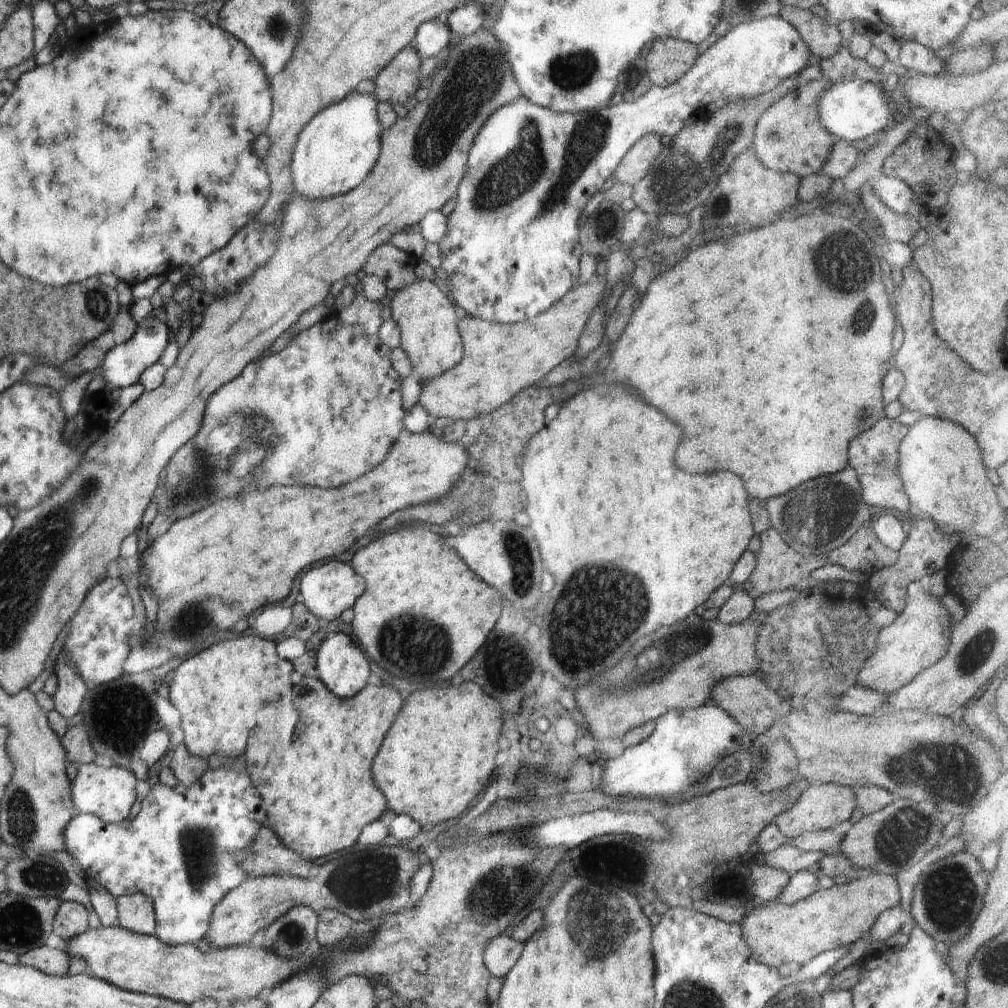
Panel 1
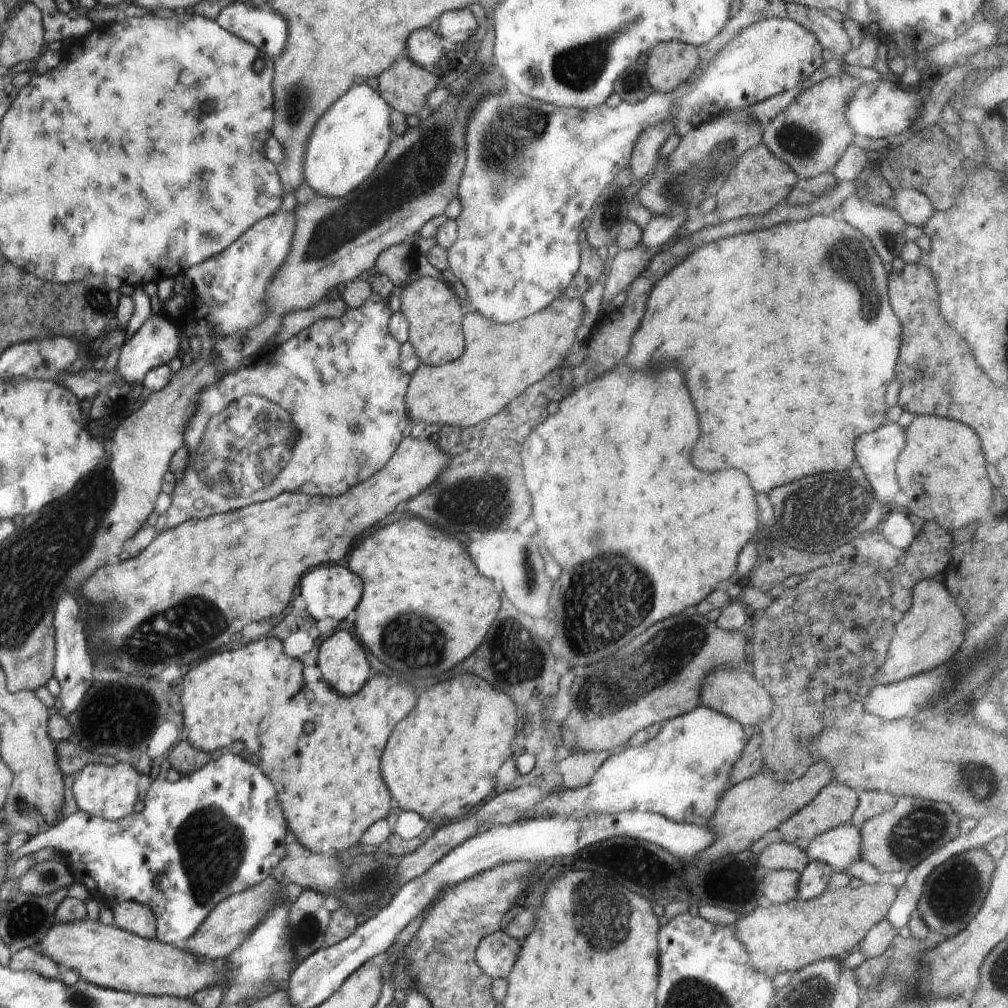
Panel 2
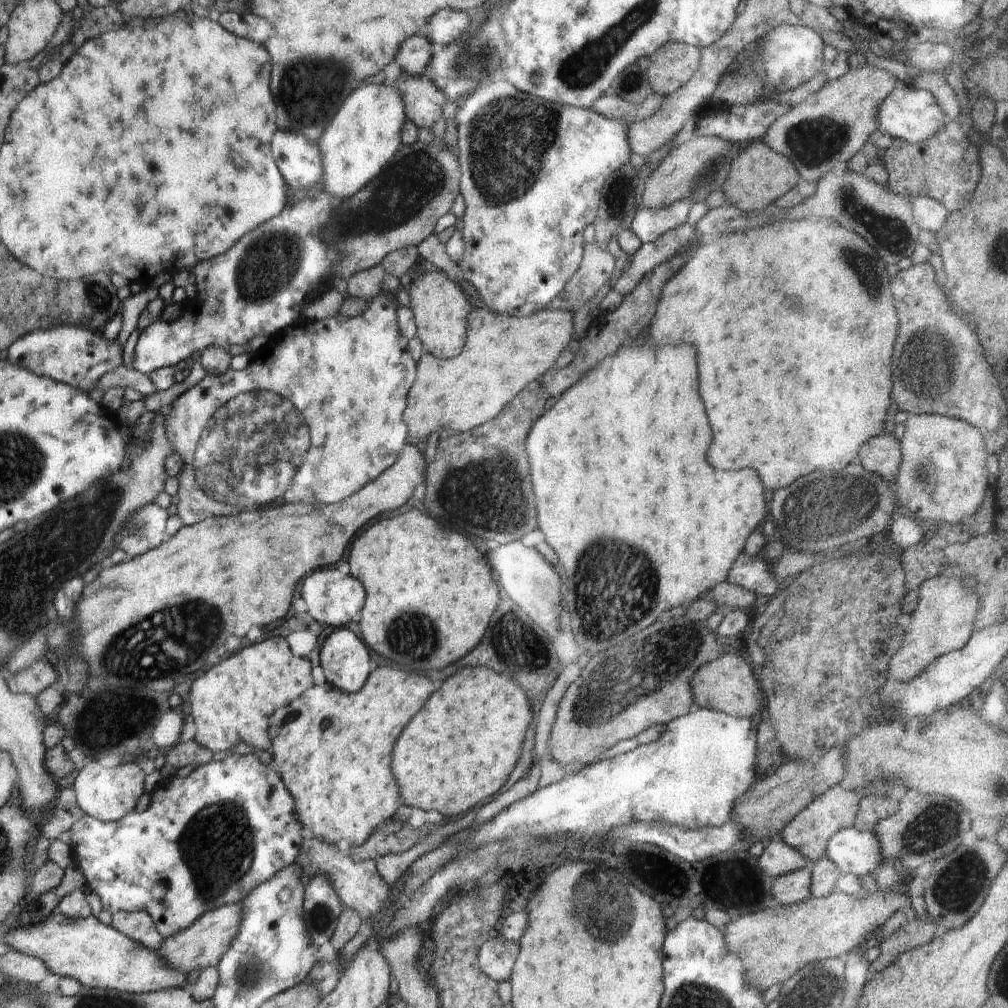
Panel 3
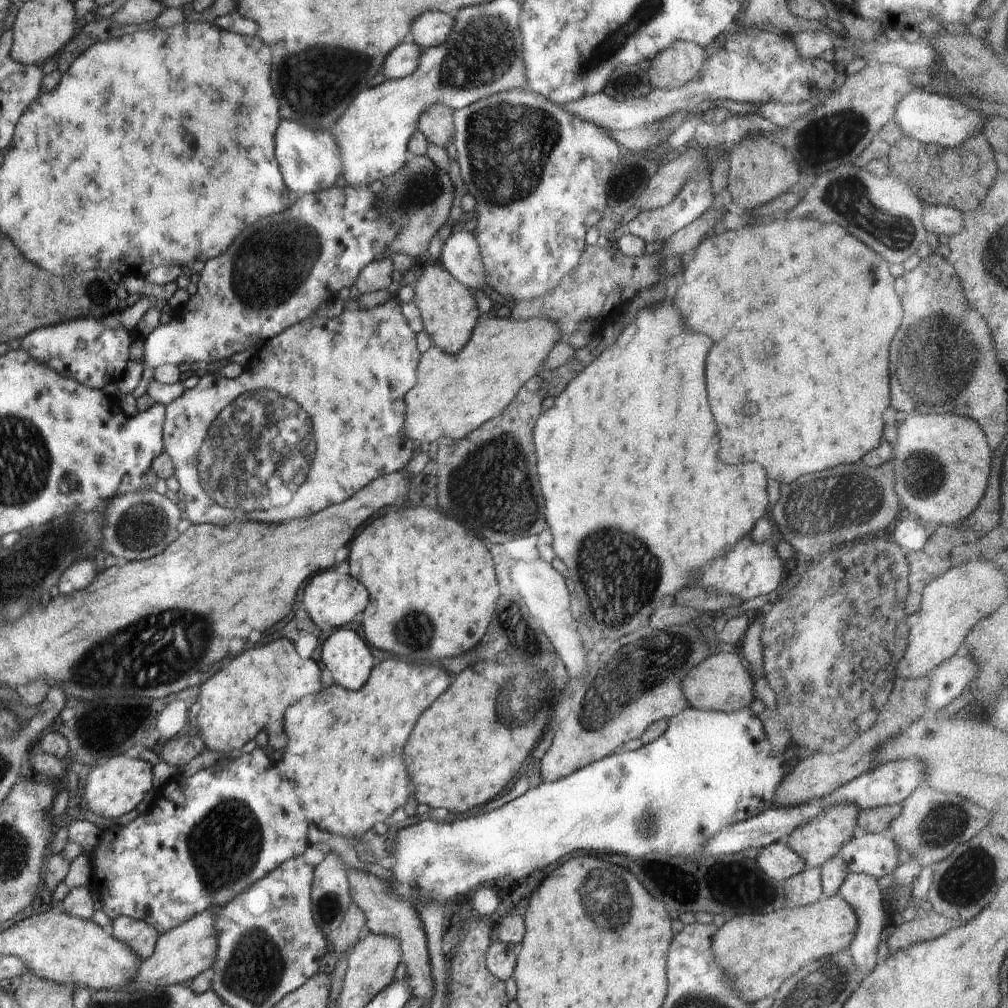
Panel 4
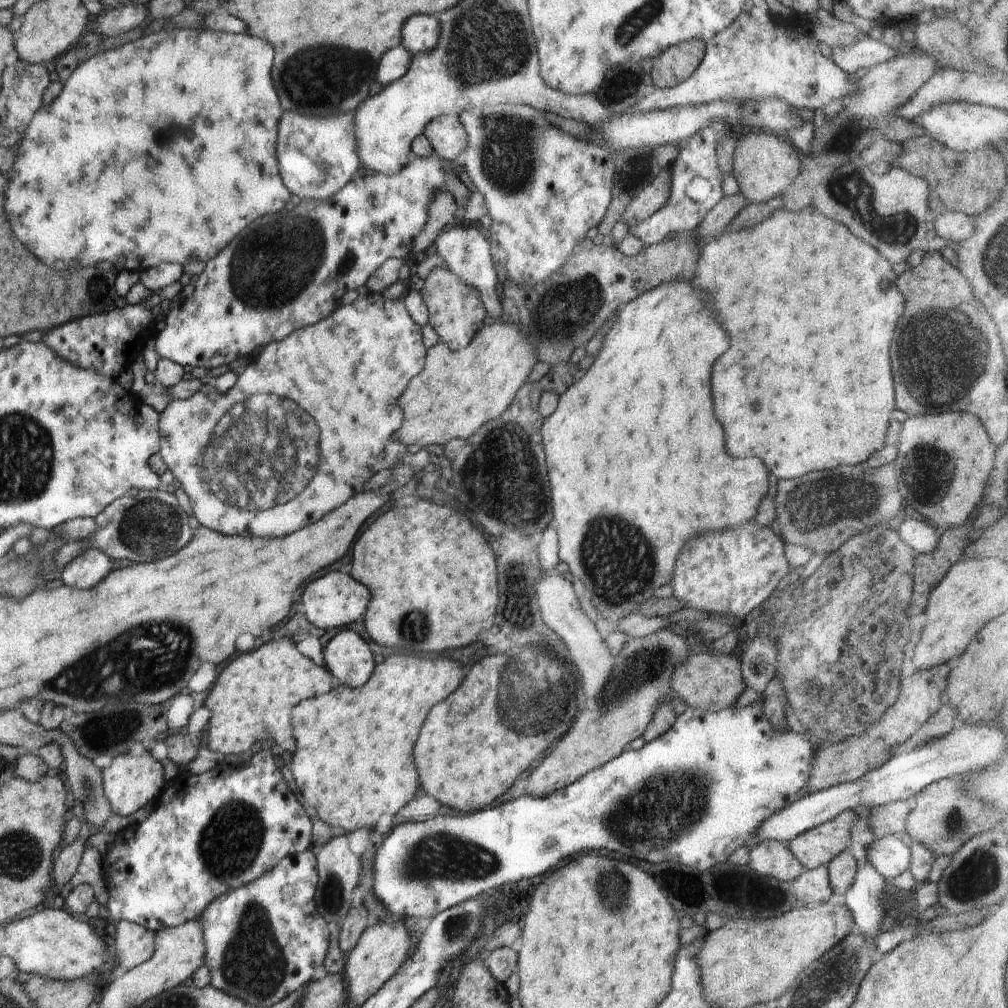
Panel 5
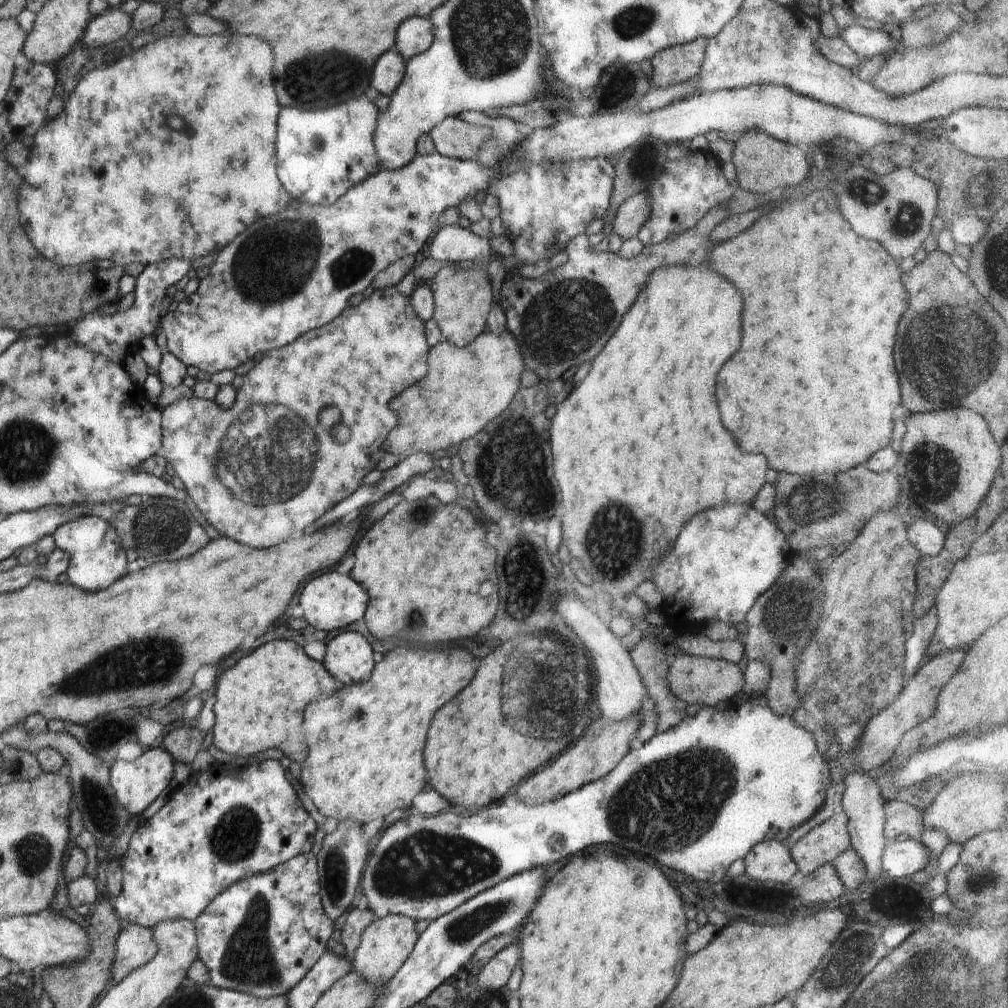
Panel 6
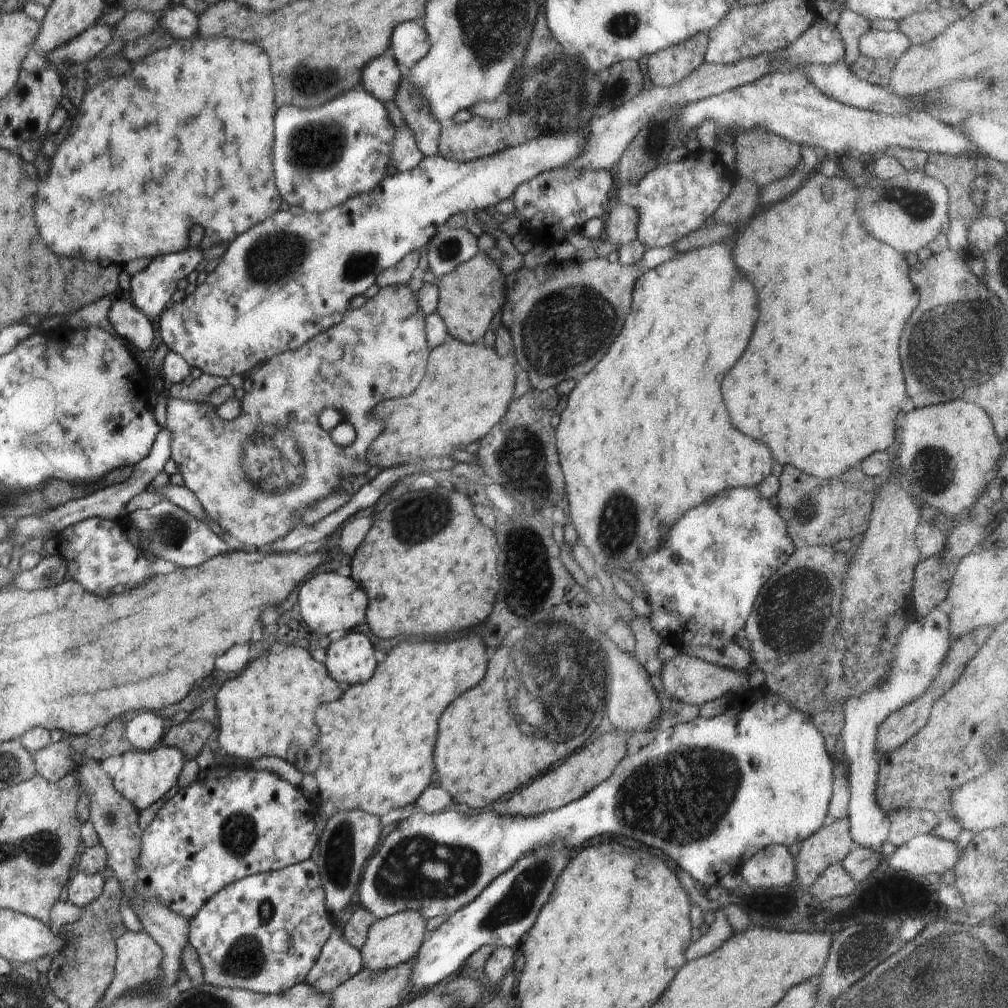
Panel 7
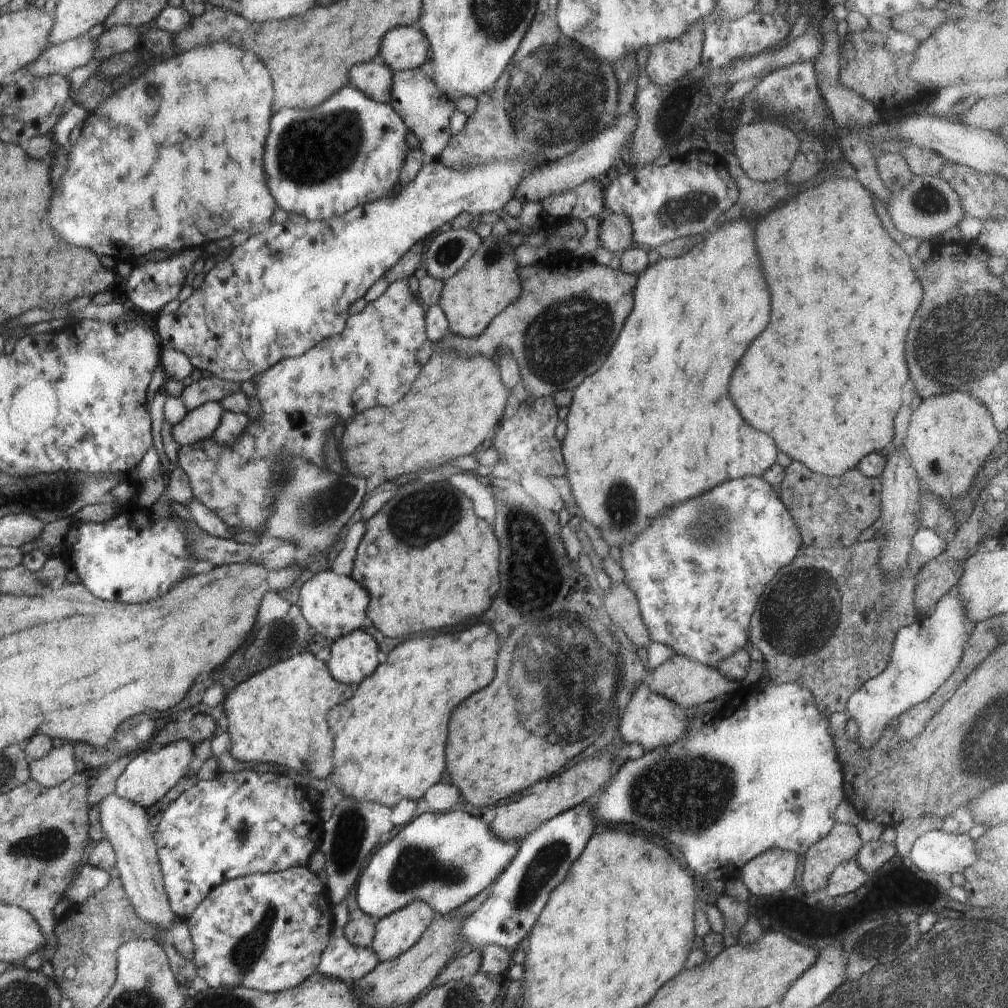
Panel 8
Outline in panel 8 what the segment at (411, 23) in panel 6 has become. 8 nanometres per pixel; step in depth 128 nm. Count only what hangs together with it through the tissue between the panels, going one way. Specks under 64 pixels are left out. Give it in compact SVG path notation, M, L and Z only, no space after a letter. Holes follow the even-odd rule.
M406 24L390 30L388 36L384 36L378 59L392 71L414 70L426 67L428 47L424 33Z

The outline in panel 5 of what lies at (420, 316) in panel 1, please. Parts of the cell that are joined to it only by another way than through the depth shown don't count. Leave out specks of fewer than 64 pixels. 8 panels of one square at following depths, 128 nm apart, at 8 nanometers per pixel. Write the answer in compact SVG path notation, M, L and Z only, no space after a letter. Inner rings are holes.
M434 268L425 279L420 294L428 308L430 326L450 350L462 350L464 346L468 346L476 332L488 320L480 292L474 286L462 282L448 268Z

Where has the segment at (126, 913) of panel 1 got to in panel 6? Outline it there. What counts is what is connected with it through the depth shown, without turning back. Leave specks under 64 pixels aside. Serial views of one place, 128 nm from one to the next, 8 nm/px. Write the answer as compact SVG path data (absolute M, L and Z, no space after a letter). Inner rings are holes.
M133 925L120 932L116 940L117 958L114 958L114 983L122 982L140 966L147 965L156 956L158 945L154 932L148 927Z

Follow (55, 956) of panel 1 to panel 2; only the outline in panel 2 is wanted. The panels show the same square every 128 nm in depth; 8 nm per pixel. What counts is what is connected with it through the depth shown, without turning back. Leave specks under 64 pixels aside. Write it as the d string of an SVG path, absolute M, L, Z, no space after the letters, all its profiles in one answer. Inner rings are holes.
M35 947L22 948L10 956L10 962L6 967L12 970L36 972L44 975L44 978L56 979L61 976L63 968L45 954L40 954Z

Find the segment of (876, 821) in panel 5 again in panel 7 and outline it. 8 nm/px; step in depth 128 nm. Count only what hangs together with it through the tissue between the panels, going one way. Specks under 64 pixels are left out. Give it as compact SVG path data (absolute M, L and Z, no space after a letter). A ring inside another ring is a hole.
M897 810L888 815L891 825L887 839L894 848L906 844L916 835L932 833L940 816L929 810Z

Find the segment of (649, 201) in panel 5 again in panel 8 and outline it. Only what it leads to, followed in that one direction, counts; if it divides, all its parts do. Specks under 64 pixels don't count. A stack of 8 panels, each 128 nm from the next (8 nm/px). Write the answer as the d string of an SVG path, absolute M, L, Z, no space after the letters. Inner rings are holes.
M606 212L600 219L598 232L599 245L616 255L634 247L632 224L625 214Z

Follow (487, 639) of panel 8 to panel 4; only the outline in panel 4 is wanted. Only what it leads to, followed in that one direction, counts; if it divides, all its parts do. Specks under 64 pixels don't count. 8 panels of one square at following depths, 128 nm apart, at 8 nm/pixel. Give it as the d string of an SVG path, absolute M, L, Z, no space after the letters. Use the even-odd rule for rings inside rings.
M383 661L380 666L374 666L370 680L358 692L350 692L340 686L326 686L314 700L302 698L300 704L292 704L284 712L288 746L284 748L278 768L286 774L288 782L290 778L294 780L292 786L307 820L326 832L360 839L376 822L384 822L396 808L404 806L410 794L406 790L408 776L402 764L402 746L420 714L446 688L448 676L436 666L430 668L406 662ZM328 706L332 706L332 716L336 716L340 726L328 726Z

